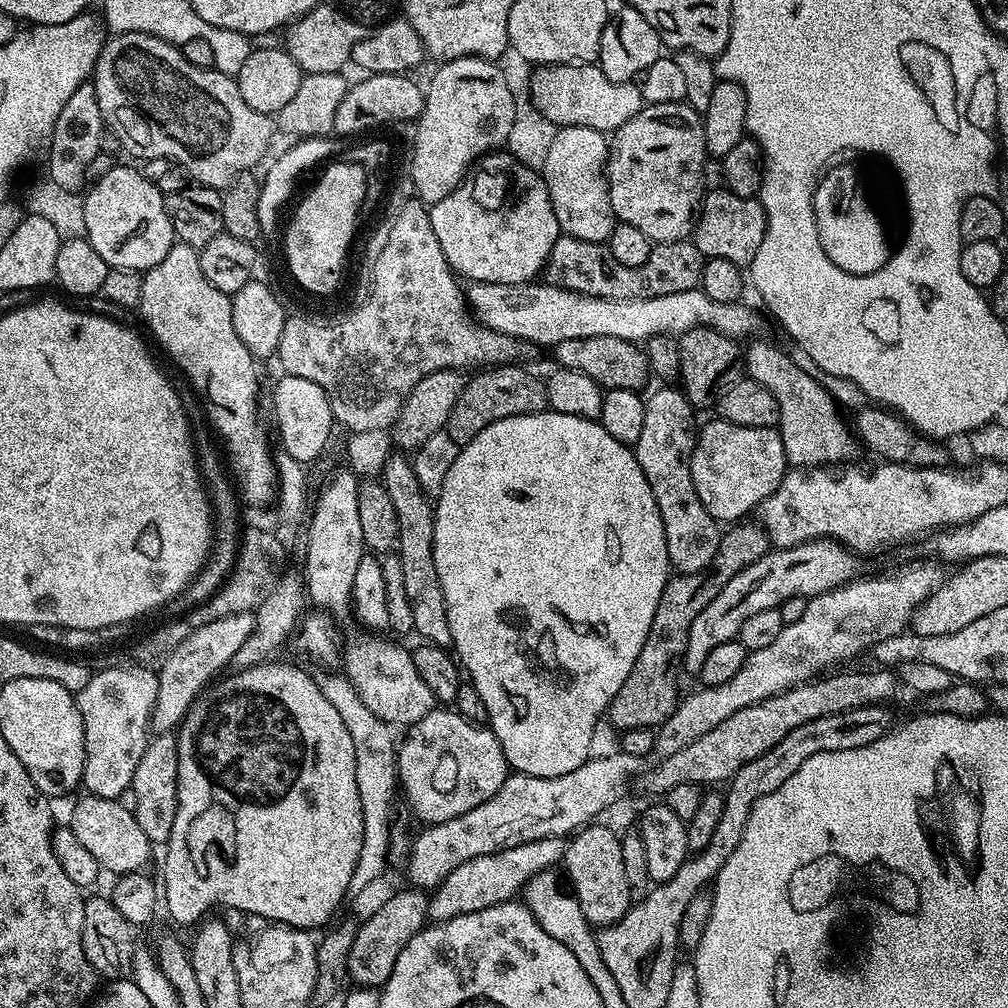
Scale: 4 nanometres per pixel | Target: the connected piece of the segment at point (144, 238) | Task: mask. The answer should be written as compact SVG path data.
M117 166L110 170L110 174L102 174L83 193L86 230L84 236L102 254L102 258L107 262L109 268L129 268L138 273L145 273L149 268L158 266L162 258L170 251L174 243L174 233L172 223L168 217L168 211L164 205L165 193L162 193L144 177L143 171L132 168Z

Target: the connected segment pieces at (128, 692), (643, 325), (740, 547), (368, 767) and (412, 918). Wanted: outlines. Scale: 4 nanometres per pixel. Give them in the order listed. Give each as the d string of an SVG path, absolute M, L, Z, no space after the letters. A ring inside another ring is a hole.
M129 662L121 668L93 671L86 686L75 693L78 714L82 714L86 762L82 788L87 795L120 800L131 789L134 770L150 739L152 711L158 698L159 675L151 667Z
M472 282L467 285L466 299L469 309L485 328L526 340L533 346L555 346L572 338L594 338L596 335L644 342L648 337L658 334L679 338L695 328L713 328L734 341L744 342L755 337L760 328L759 314L754 309L747 308L744 302L714 302L714 298L710 298L699 288L682 290L682 294L662 294L662 298L611 300L583 296L565 288L555 288L547 282Z
M737 523L735 526L729 527L732 528L729 532L727 529L721 535L720 548L705 568L697 572L676 574L669 579L668 585L662 590L662 598L658 602L654 622L650 622L650 634L642 646L642 654L638 654L638 662L634 666L634 670L630 670L630 678L626 678L622 690L618 690L618 694L614 694L614 698L608 704L606 716L607 719L612 719L614 727L620 728L619 730L652 728L661 724L666 718L670 718L670 714L674 714L678 703L676 667L681 667L684 658L686 638L690 634L690 622L694 622L694 618L698 618L698 614L702 614L702 610L706 606L710 606L714 594L718 594L718 590L722 590L722 586L726 586L726 582L730 582L730 578L734 578L734 574L738 574L746 566L758 562L758 558L762 558L770 551L768 533L760 527L759 523L748 523Z
M318 668L313 671L315 684L322 690L330 701L330 706L341 715L346 730L350 733L354 745L354 774L357 779L358 798L361 799L363 838L361 853L358 854L357 865L350 876L350 885L347 887L345 899L347 901L358 899L388 867L389 842L391 840L392 804L394 794L398 790L398 777L396 775L396 754L398 751L396 740L392 738L391 727L384 724L371 710L367 709L358 692L341 673L332 674L330 670Z
M408 886L405 892L396 892L388 896L380 904L380 909L363 925L356 929L354 946L350 946L348 959L348 980L361 988L379 989L390 978L390 970L394 970L394 962L398 962L398 954L406 942L414 934L418 934L429 923L429 893L415 886Z

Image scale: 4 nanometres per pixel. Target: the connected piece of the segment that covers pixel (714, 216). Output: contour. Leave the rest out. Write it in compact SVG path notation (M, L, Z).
M719 186L707 193L700 208L700 218L696 221L694 243L698 251L706 258L726 258L741 266L751 265L758 246L766 238L768 219L763 206L756 198L738 198L738 194L729 192L727 187Z

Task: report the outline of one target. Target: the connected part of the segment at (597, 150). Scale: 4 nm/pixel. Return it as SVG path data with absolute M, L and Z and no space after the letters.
M586 126L560 128L554 142L550 142L542 175L561 233L565 236L602 244L618 223L616 215L612 213L608 193L606 169L609 143L609 137L605 133Z

